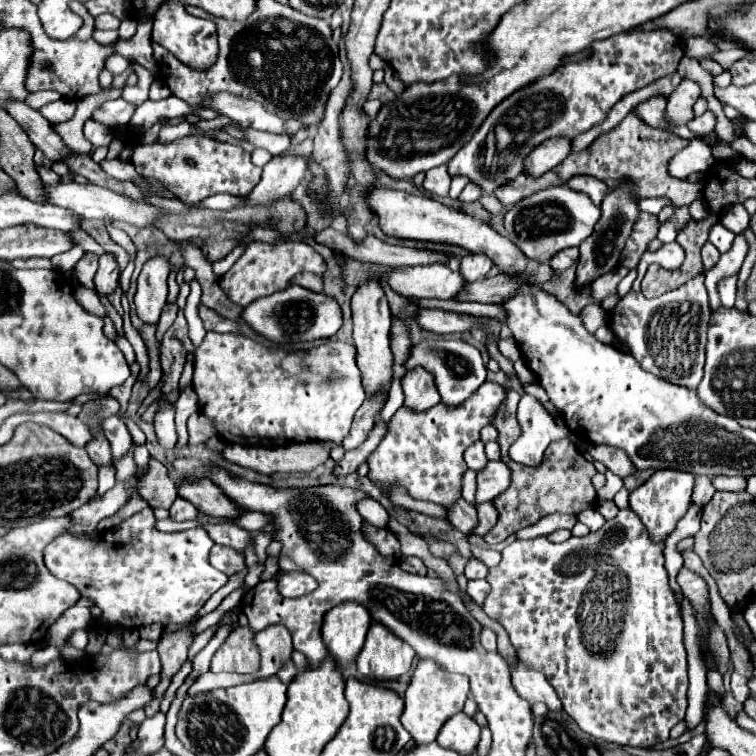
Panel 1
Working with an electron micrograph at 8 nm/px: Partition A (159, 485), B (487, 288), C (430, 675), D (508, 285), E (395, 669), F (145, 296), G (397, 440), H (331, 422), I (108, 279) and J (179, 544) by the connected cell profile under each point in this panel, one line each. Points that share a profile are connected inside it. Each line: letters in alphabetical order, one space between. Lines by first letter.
A
B D
C
E
F
G
H
I
J

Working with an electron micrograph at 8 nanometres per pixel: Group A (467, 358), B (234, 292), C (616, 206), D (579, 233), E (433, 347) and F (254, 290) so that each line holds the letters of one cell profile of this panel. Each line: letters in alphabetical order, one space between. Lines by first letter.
A E
B F
C
D

